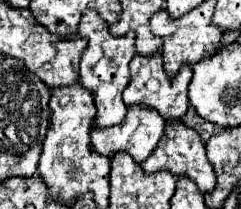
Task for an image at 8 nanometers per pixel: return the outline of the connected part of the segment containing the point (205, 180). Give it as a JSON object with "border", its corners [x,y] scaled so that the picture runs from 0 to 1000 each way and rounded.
{"border":[[[755,574],[689,584],[680,670],[664,670],[664,699],[647,708],[647,727],[631,727],[631,746],[614,746],[614,766],[598,766],[589,804],[606,833],[639,833],[656,813],[697,813],[722,842],[772,833],[788,861],[805,861],[822,880],[830,919],[888,909],[888,890],[896,890],[896,833],[888,833],[880,785],[855,756],[855,699],[846,699],[838,660],[797,612],[780,612]]]}

